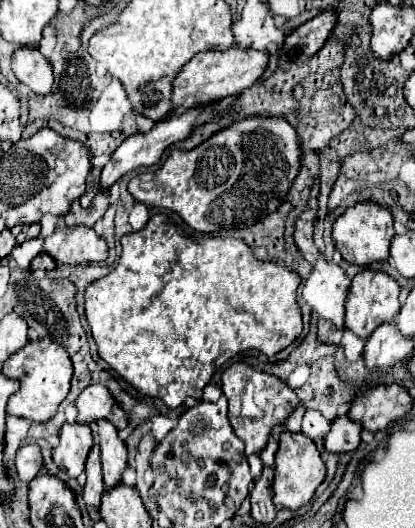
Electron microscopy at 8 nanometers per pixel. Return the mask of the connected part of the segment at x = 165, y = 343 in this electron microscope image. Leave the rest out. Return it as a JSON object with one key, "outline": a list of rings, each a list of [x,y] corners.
{"outline":[[[158,213],[158,215],[150,217],[150,221],[146,223],[146,227],[142,231],[124,235],[120,239],[120,243],[122,243],[122,255],[120,255],[116,269],[110,271],[106,277],[94,281],[86,289],[86,295],[84,295],[86,297],[86,319],[88,319],[88,325],[92,329],[92,337],[98,345],[98,357],[102,361],[106,361],[138,393],[148,395],[148,397],[160,397],[170,409],[180,407],[186,397],[202,399],[202,389],[210,383],[212,375],[224,363],[224,359],[228,355],[236,355],[244,349],[258,349],[266,355],[274,355],[274,353],[286,349],[302,333],[302,309],[296,301],[296,289],[300,285],[298,273],[290,271],[288,267],[278,267],[278,265],[272,265],[268,261],[256,259],[252,249],[246,243],[242,243],[240,239],[224,239],[224,237],[210,237],[208,235],[202,241],[196,241],[196,239],[190,239],[190,237],[184,237],[182,233],[178,233],[176,227],[170,223],[168,215]]]}

